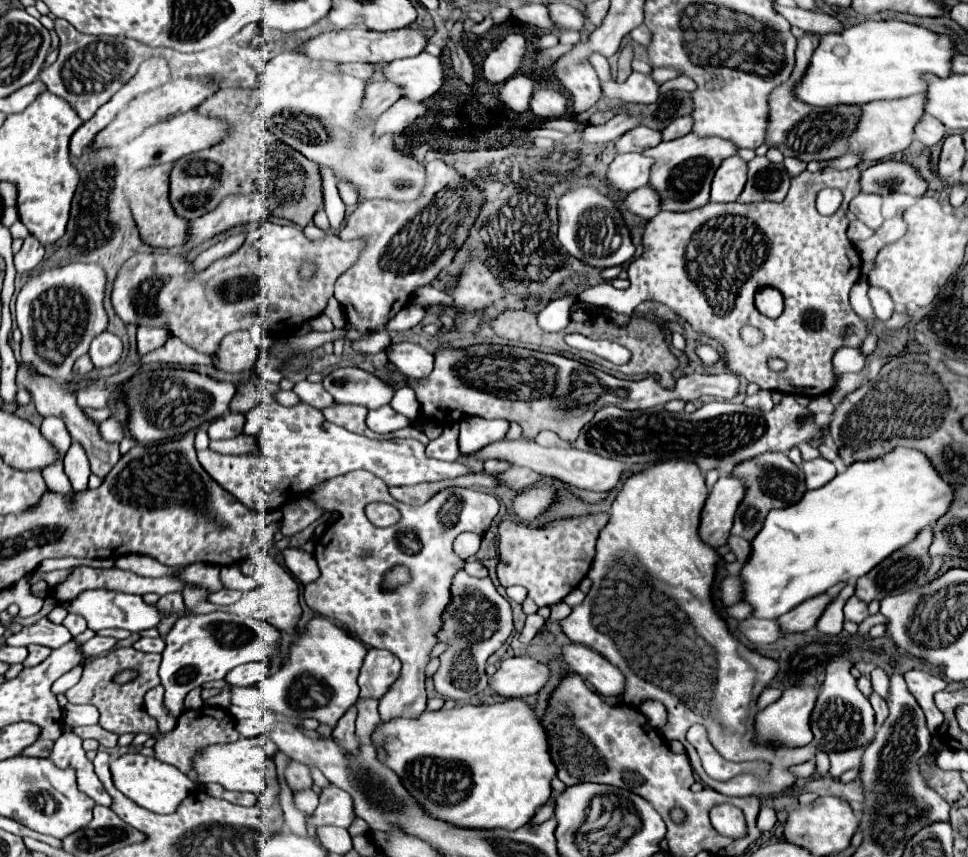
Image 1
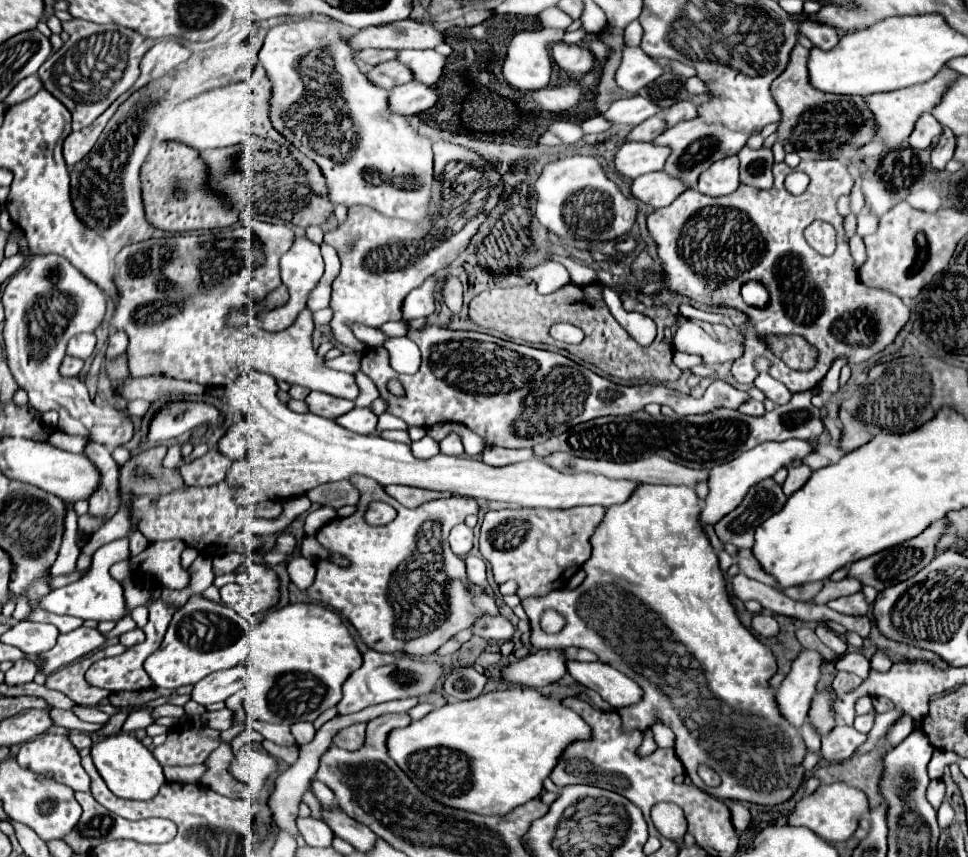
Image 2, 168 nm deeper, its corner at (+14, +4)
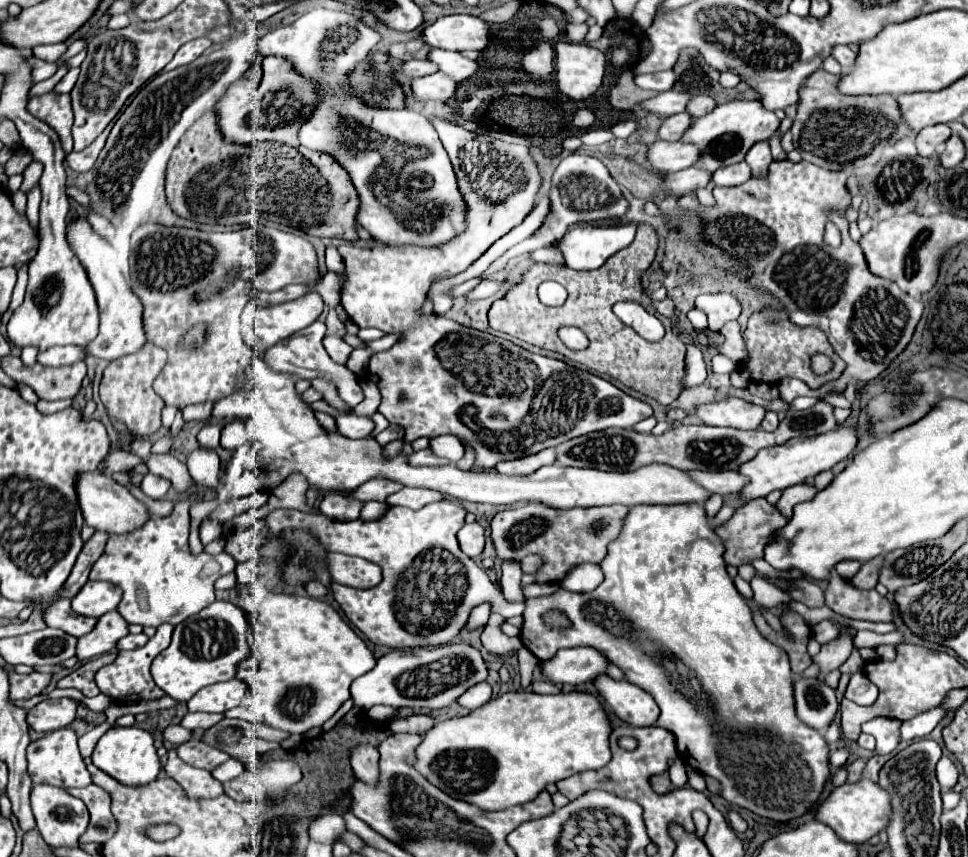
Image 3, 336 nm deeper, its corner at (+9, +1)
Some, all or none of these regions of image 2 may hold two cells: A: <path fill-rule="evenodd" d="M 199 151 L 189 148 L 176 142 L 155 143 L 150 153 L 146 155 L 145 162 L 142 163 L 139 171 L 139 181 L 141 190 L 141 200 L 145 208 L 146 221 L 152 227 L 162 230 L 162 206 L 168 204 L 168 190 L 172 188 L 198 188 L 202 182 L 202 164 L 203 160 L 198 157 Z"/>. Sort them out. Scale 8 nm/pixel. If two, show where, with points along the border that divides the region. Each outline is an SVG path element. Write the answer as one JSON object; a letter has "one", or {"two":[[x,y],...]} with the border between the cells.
{"A":"one"}

